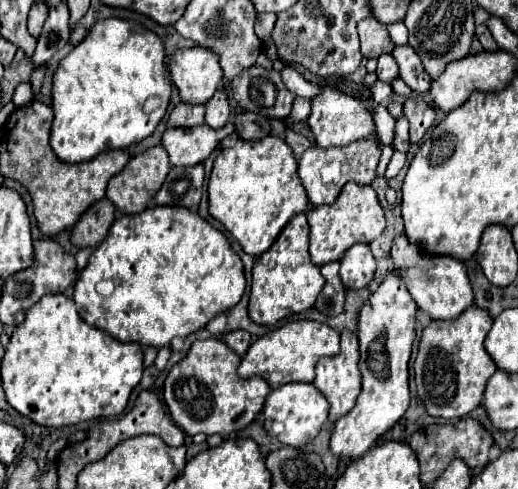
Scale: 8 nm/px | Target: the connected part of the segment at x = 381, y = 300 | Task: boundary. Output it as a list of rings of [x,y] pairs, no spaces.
[[[389,274],[363,306],[357,326],[361,392],[349,414],[341,416],[333,426],[329,438],[329,450],[333,456],[351,460],[361,458],[375,444],[377,436],[383,436],[409,408],[407,362],[415,336],[415,314],[417,306],[397,274]]]

